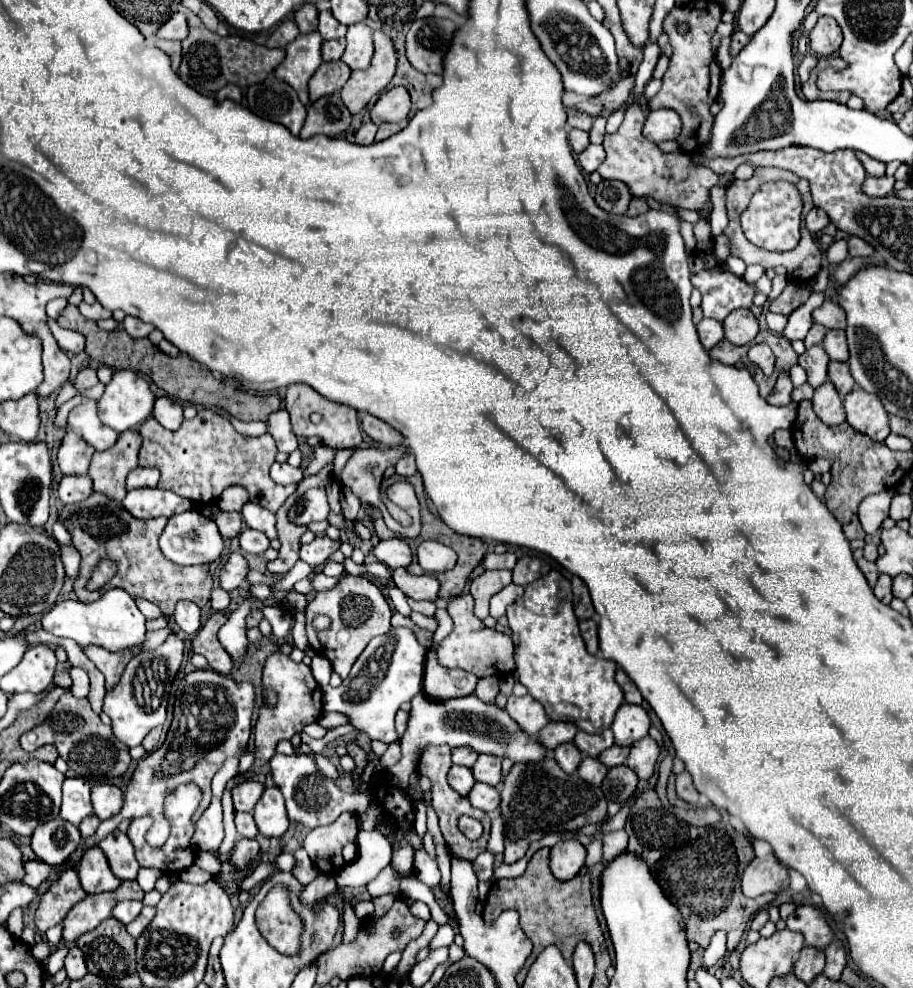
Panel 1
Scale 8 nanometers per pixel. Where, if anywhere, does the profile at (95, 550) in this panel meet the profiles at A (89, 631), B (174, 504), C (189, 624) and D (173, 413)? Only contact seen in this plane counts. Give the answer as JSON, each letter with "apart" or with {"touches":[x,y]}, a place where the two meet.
{"A":{"touches":[103,593]},"B":{"touches":[141,519]},"C":{"touches":[186,600]},"D":"apart"}

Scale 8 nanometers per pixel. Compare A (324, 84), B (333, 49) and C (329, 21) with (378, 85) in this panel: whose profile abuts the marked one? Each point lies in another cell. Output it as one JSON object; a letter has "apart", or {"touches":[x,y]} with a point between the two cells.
{"A":{"touches":[345,82]},"B":"apart","C":"apart"}

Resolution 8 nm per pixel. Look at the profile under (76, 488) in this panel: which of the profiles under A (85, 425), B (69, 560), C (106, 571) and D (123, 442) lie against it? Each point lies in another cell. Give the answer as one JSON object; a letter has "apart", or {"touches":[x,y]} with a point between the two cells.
{"A":"apart","B":"apart","C":"apart","D":{"touches":[92,482]}}

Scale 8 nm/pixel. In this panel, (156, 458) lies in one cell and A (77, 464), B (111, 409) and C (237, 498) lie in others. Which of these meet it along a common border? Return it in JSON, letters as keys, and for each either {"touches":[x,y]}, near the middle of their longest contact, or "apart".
{"A":"apart","B":{"touches":[144,421]},"C":{"touches":[235,485]}}

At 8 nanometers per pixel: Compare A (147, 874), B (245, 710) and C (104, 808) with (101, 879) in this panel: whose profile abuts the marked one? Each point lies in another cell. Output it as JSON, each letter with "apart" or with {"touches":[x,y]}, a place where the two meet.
{"A":"apart","B":{"touches":[84,852]},"C":"apart"}

